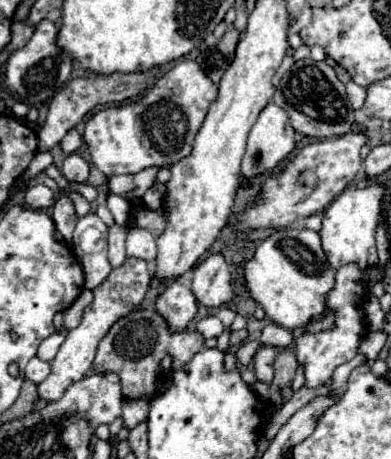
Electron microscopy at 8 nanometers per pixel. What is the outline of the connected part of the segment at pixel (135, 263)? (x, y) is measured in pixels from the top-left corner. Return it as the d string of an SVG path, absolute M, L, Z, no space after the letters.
M127 258L123 266L115 268L95 290L93 290L93 302L85 308L85 314L81 318L81 324L77 328L73 328L63 346L59 348L55 360L51 362L51 374L47 376L47 380L43 380L37 390L39 390L39 398L51 402L51 400L59 400L63 396L63 392L67 390L67 386L71 386L73 382L85 378L91 368L93 368L93 360L95 360L95 352L99 342L105 338L105 334L111 330L111 326L127 316L129 312L133 312L145 298L145 292L149 290L149 266L145 260L141 258Z

